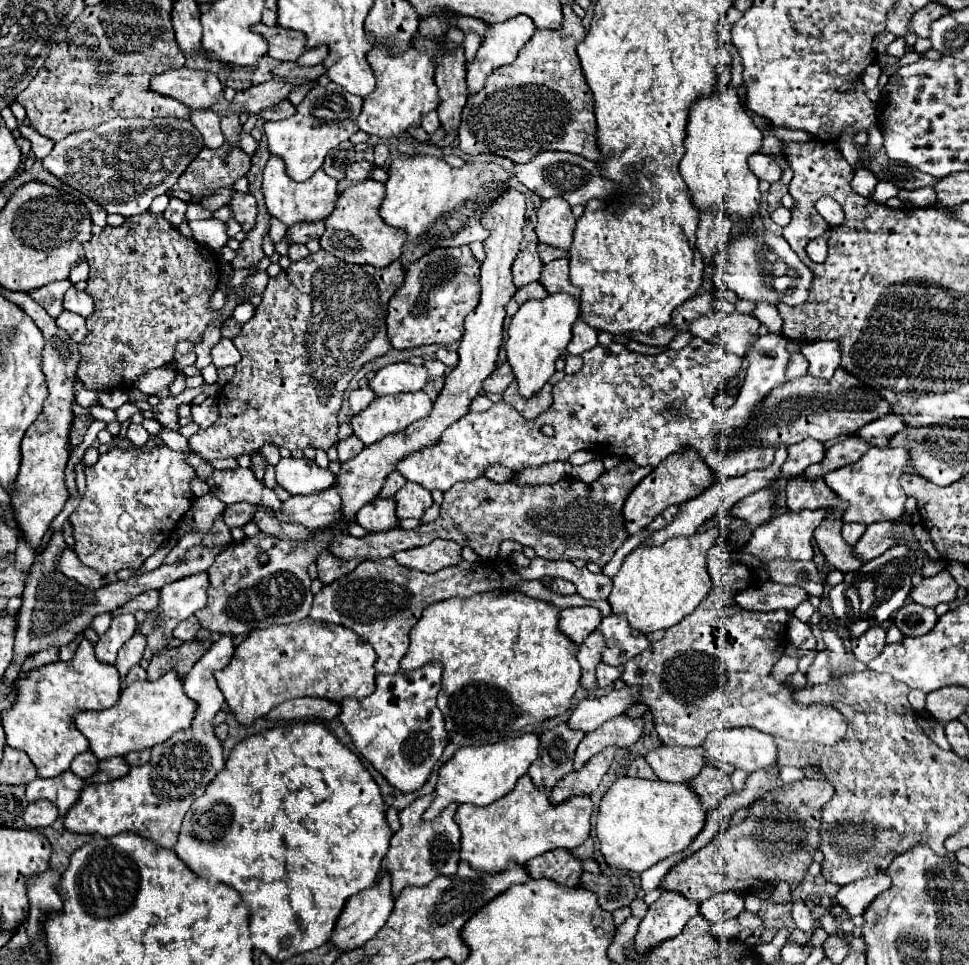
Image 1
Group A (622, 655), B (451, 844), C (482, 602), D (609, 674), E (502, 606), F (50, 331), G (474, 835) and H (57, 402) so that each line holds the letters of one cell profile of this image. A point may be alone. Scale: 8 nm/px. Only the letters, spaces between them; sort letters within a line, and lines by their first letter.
A
B
C E
D
F H
G

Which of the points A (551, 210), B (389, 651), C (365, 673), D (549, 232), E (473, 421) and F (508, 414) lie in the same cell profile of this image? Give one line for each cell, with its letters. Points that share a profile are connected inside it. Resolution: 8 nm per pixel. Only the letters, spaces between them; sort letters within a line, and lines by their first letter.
A D
B
C
E F

